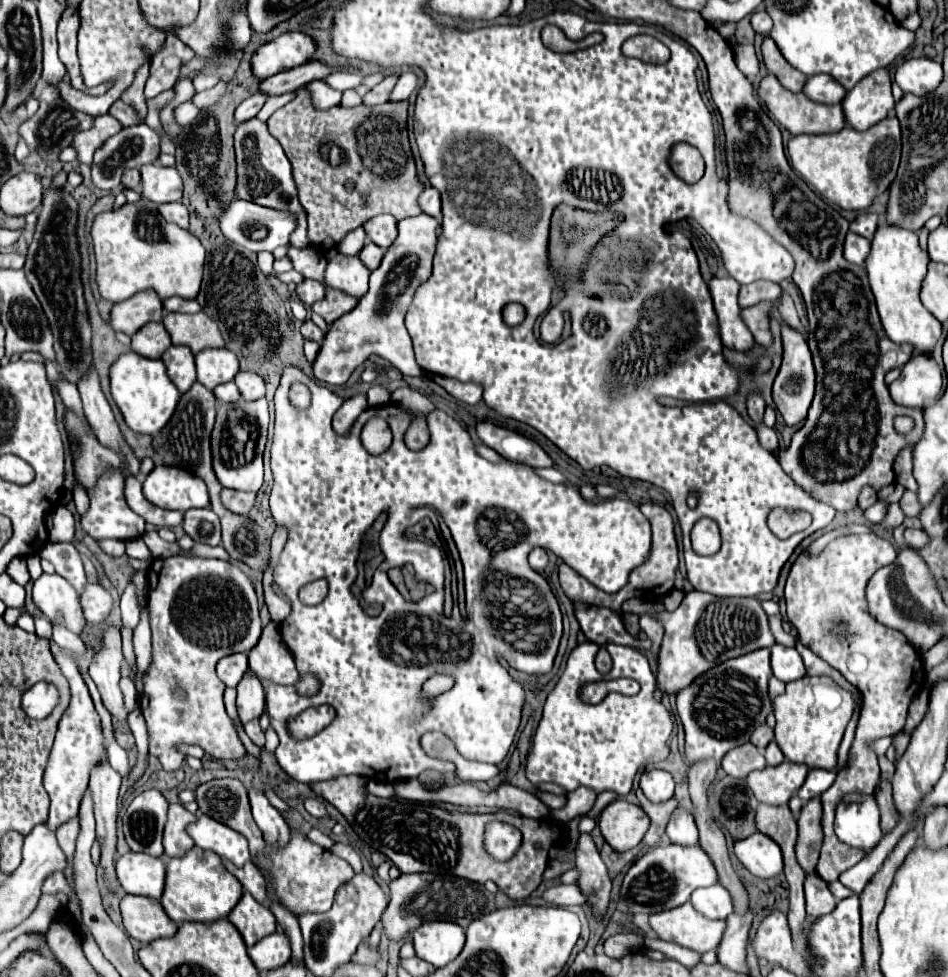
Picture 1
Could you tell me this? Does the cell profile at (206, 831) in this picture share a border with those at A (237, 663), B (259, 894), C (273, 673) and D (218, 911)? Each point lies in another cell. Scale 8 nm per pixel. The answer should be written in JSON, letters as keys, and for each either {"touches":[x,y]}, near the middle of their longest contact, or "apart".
{"A":"apart","B":{"touches":[234,863]},"C":"apart","D":{"touches":[209,850]}}

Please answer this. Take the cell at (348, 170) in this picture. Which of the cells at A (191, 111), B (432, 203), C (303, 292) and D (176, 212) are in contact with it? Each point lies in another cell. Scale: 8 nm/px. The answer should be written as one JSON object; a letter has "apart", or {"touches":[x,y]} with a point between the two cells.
{"A":"apart","B":{"touches":[417,201]},"C":"apart","D":"apart"}

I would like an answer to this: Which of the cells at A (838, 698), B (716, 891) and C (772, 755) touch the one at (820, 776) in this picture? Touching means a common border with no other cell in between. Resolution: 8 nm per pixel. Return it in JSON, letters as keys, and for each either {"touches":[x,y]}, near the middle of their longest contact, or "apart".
{"A":{"touches":[823,769]},"B":"apart","C":"apart"}

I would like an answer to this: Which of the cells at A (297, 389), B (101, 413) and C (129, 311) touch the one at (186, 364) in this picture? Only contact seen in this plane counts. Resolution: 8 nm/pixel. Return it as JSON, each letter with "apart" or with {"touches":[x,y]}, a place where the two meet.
{"A":"apart","B":"apart","C":"apart"}

